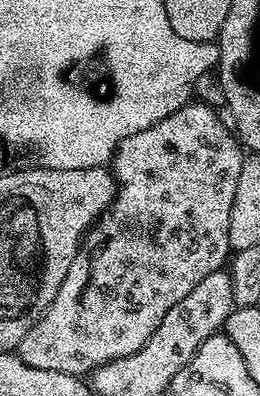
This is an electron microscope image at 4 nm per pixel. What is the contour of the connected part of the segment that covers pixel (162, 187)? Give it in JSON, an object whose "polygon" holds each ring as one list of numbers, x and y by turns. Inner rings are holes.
{"polygon":[[191,100,176,112,172,112,172,116,160,120,160,124,144,128,144,132,136,132,136,136,128,136,118,145,118,151,112,159,112,173,114,181,118,184,118,193,115,194,110,209,86,231,85,239,72,260,72,266,64,276,64,284,60,284,60,292,56,292,52,304,43,312,37,324,26,333,24,340,20,340,16,353,24,364,32,368,48,368,56,372,86,376,112,360,132,356,132,352,144,348,152,332,160,328,160,320,164,320,166,313,180,300,184,300,184,296,188,296,188,292,192,292,192,288,196,288,196,284,200,284,204,276,212,276,212,272,227,265,228,255,231,253,228,216,232,216,232,200,236,196,236,180,240,180,244,150,235,131,227,125,224,118,222,123,221,116,214,110,217,109,205,101]]}

